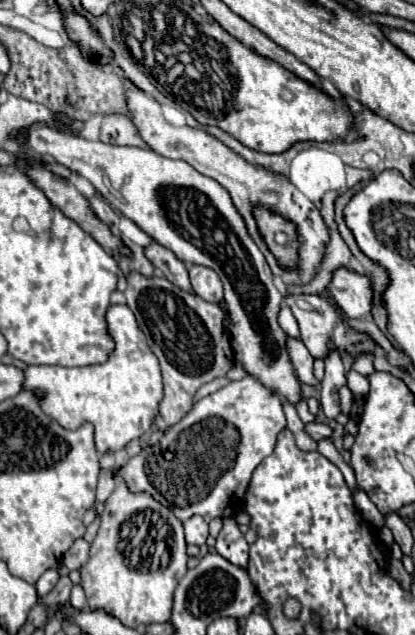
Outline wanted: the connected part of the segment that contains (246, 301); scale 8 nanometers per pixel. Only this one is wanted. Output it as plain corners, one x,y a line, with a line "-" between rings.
39,122
29,128
29,134
25,136
25,142
21,144
23,150
33,152
43,158
51,158
59,164
69,166
79,176
87,178
97,192
109,200
115,208
119,208
129,220
133,220
145,234
149,234
155,242
169,248
179,260
185,264
203,264
215,270
221,276
223,290
225,290
225,302
233,320
231,326
231,346
235,352
235,360
239,360
245,370
255,376
263,386
273,390
275,394
287,398
291,404
299,402
301,386
299,380
295,380
295,372
291,368
291,362
287,360
287,352
283,348
285,344
285,332
281,330
277,322
277,312
281,308
281,292
273,284
273,274
267,268
263,252
257,248
253,238
247,232
245,220
237,212
229,192
213,178
203,176
197,172
191,164
183,160
171,160
165,156
159,156
157,152
149,148
135,148
135,146
115,146
105,144
101,140
85,140
83,136
71,136
63,134
55,128
49,128
47,124

